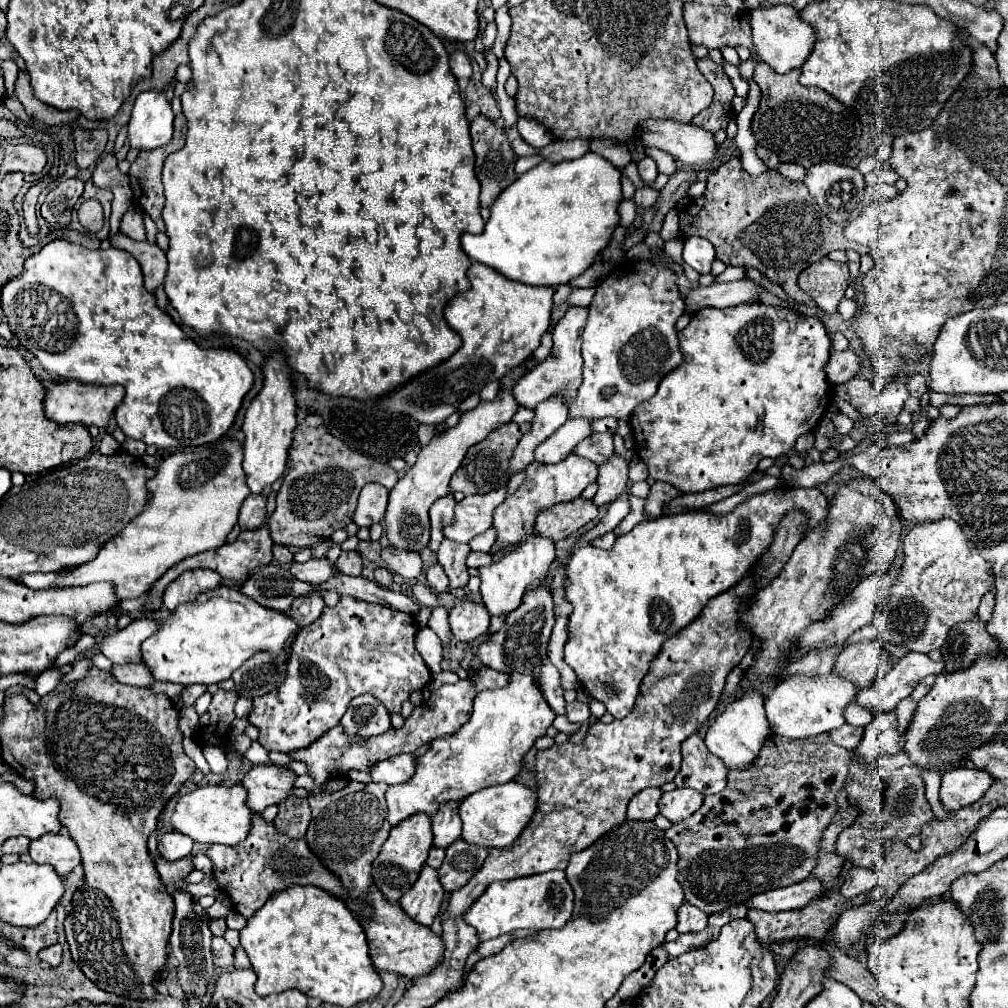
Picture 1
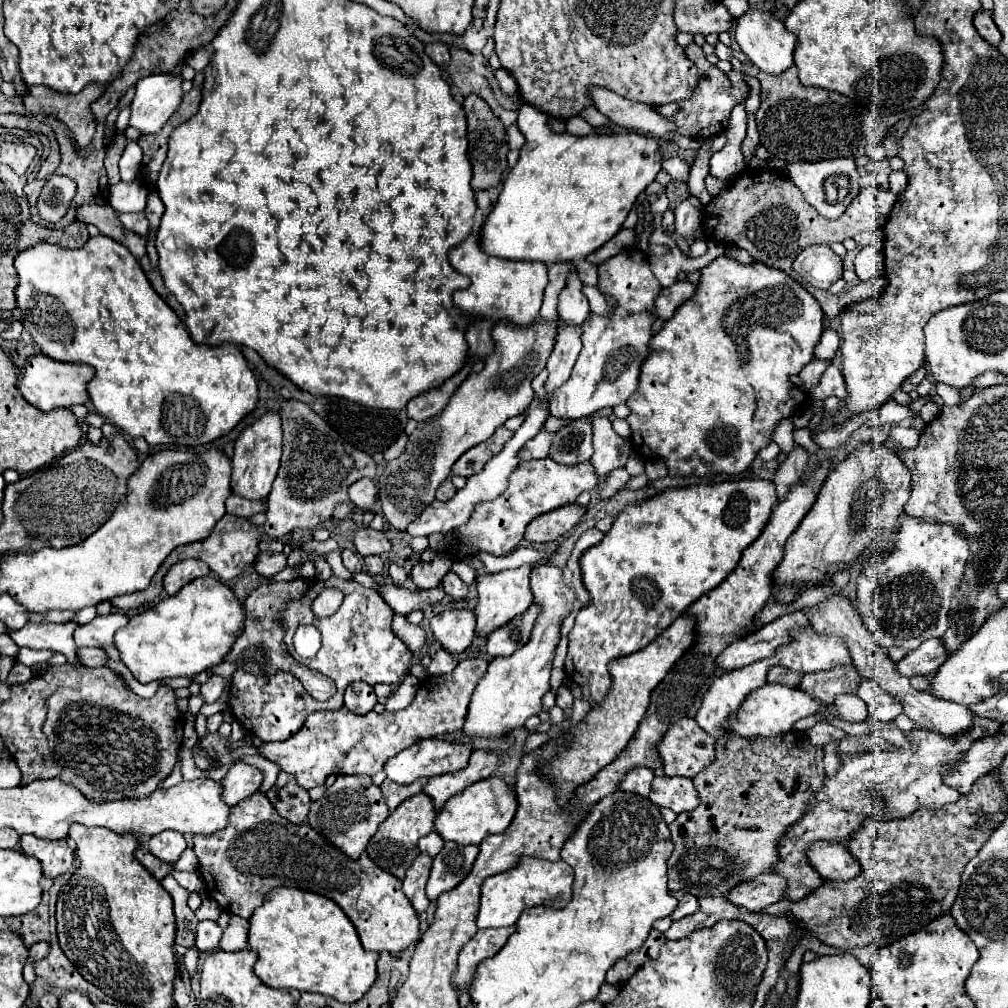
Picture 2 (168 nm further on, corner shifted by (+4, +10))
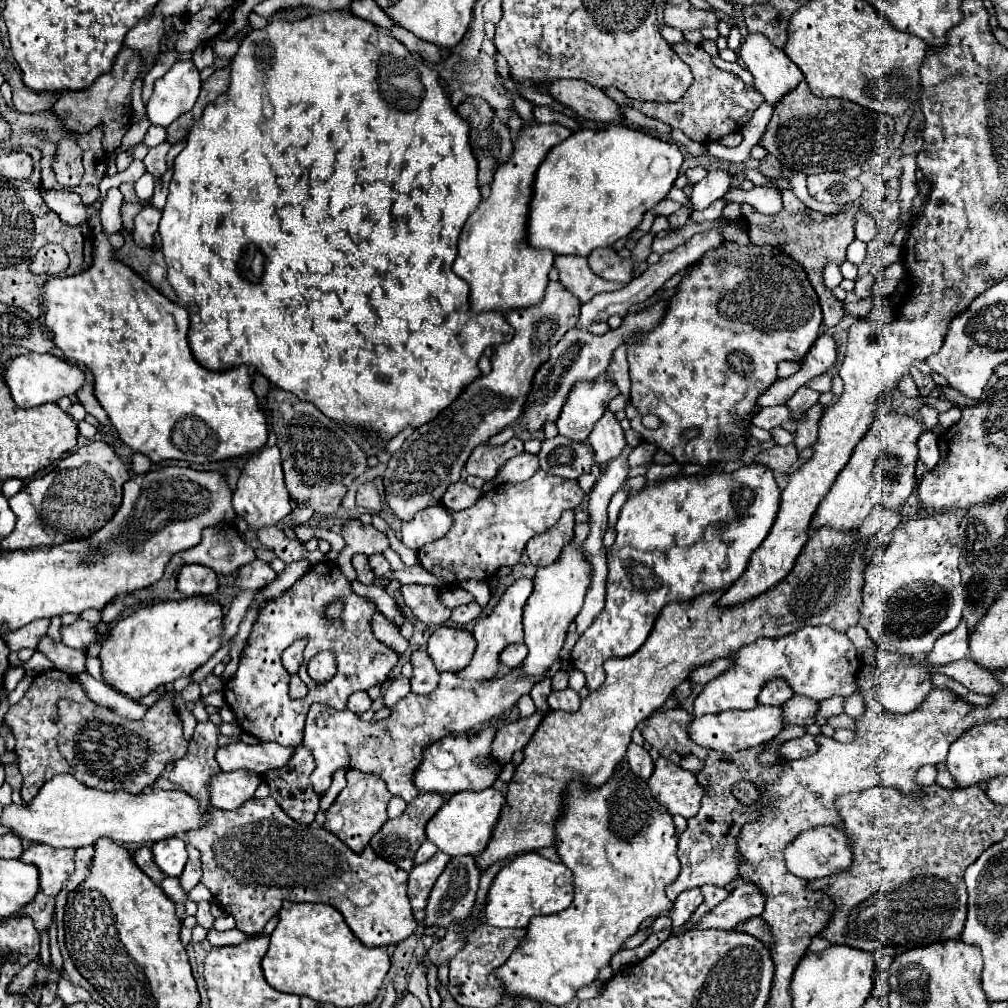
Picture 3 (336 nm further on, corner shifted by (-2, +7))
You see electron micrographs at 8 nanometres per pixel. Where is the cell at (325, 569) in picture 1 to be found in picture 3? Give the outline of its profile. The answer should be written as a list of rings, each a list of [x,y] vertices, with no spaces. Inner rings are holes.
[[[255,559],[239,569],[235,585],[239,589],[261,589],[261,587],[269,585],[275,577],[277,577],[277,573],[269,567],[269,563]]]

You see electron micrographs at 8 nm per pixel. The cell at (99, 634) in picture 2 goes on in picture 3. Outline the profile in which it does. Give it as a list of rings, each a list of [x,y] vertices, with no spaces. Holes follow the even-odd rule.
[[[77,621],[69,627],[61,627],[61,641],[67,647],[75,647],[75,649],[87,649],[89,645],[93,645],[97,641],[99,633],[95,629],[93,623],[89,621]]]

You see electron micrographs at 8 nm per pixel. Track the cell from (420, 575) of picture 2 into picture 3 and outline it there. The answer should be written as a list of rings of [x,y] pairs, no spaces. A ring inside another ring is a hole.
[[[403,585],[401,587],[405,605],[413,611],[417,619],[427,625],[443,625],[451,617],[451,609],[439,601],[439,591],[429,585]]]

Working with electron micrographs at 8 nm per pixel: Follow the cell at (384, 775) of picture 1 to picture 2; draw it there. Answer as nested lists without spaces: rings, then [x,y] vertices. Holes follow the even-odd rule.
[[[437,738],[421,740],[419,744],[413,744],[411,748],[405,748],[403,752],[399,752],[399,756],[393,756],[391,760],[387,760],[385,774],[389,780],[393,780],[397,784],[411,784],[417,778],[425,778],[425,776],[431,778],[431,776],[451,774],[461,768],[467,768],[471,752],[473,752],[471,742],[457,742],[457,740],[449,742],[449,740],[437,740]]]

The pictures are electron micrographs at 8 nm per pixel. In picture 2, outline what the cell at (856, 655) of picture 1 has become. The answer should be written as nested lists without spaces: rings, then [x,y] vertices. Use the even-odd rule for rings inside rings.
[[[833,668],[831,672],[815,672],[807,674],[799,682],[799,690],[809,694],[813,700],[821,702],[823,706],[833,704],[835,696],[839,694],[853,694],[861,682],[861,674],[851,668]]]

